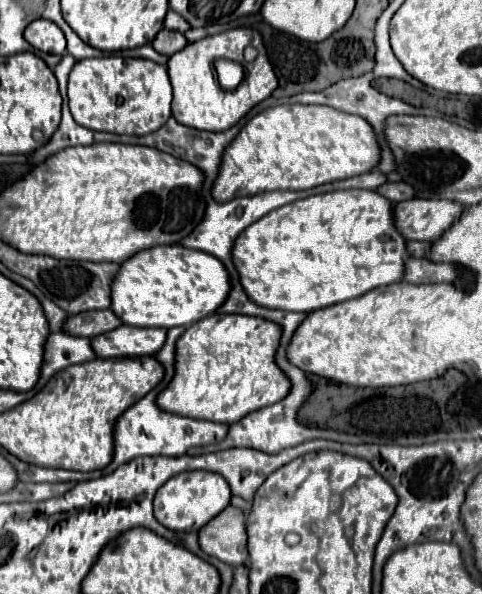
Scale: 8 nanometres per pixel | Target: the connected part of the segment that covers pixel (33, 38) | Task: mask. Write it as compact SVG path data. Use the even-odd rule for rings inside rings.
M51 20L31 22L25 30L25 38L33 48L41 52L49 52L49 54L65 52L65 36L59 30L59 26L55 26Z

